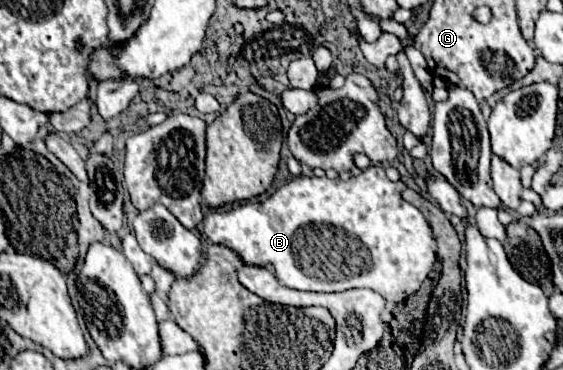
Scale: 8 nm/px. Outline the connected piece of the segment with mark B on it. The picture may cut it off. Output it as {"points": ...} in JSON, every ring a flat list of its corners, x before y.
{"points":[[370,165,348,181,294,177,264,201,244,201,230,211,210,211,204,217,204,233,210,241,234,249,248,265,264,267,272,263,278,281,290,289,334,293,368,287,378,291,386,301,398,303,420,289,436,261,432,227,414,205,402,199,404,189,406,185,402,181,392,183,380,165]]}

